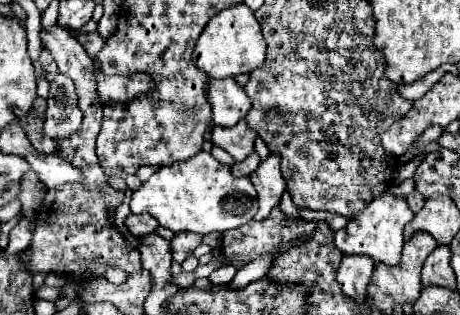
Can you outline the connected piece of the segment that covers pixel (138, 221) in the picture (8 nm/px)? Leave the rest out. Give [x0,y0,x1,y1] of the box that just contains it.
[124,213,158,235]

